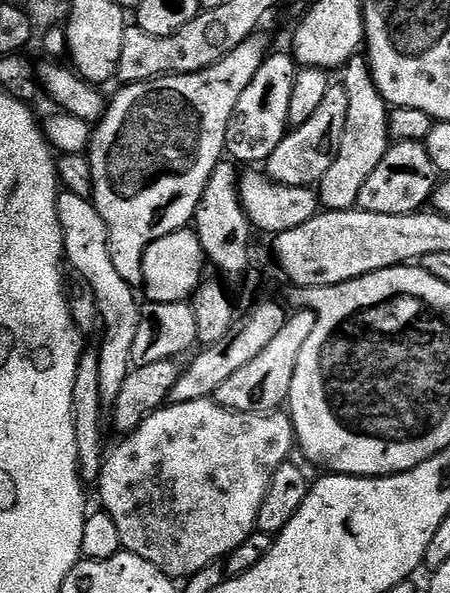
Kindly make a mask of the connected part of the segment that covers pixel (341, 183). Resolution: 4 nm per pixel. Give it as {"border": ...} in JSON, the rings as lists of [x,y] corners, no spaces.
{"border":[[[355,57],[346,64],[341,75],[340,85],[348,93],[348,121],[344,125],[344,137],[340,137],[332,169],[324,173],[316,187],[321,206],[328,211],[353,211],[357,208],[364,181],[368,181],[368,177],[372,177],[372,169],[384,161],[384,153],[392,142],[390,111],[376,89],[369,63],[365,58]]]}

